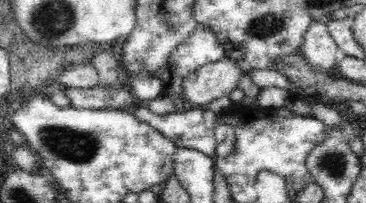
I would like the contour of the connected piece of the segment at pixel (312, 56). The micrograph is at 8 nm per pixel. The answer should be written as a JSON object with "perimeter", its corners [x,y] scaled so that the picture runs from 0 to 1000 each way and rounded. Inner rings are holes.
{"perimeter":[[[877,103],[836,143],[822,256],[847,345],[872,369],[915,355],[918,320],[943,276]]]}

